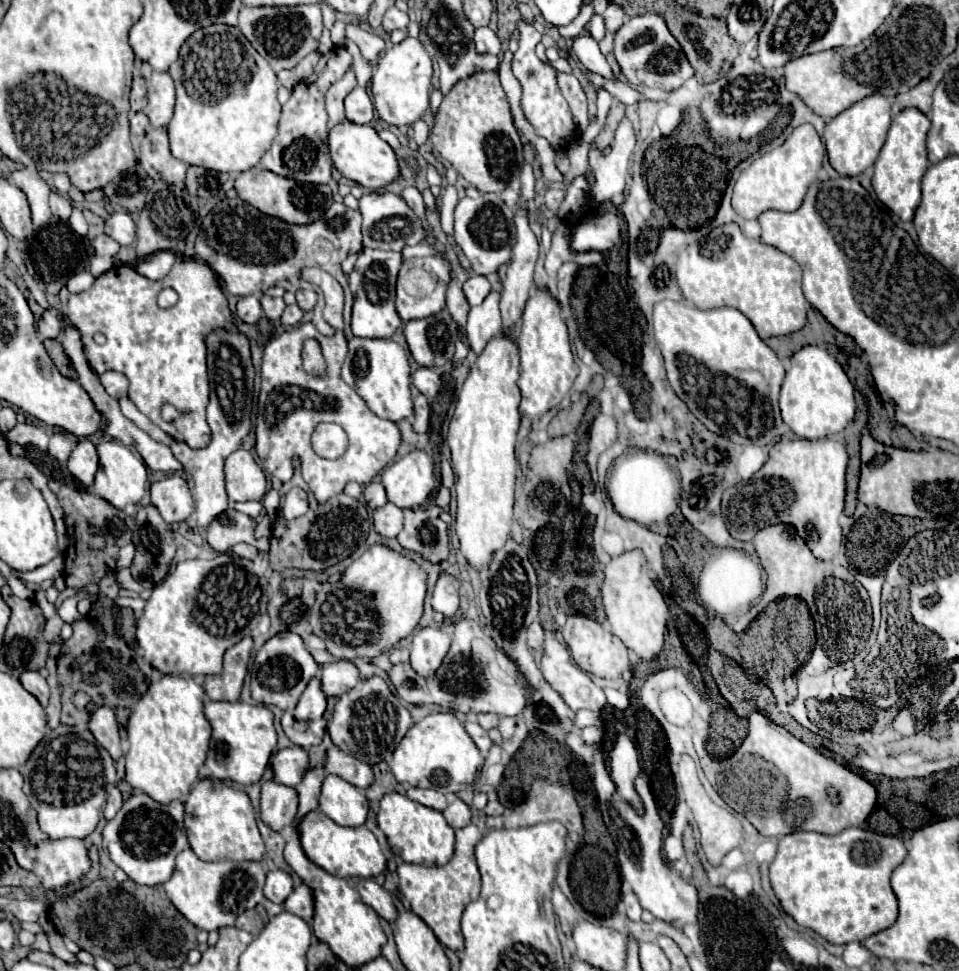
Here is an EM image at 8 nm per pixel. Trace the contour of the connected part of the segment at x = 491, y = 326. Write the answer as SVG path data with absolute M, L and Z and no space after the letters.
M490 292L486 300L478 306L470 308L468 322L466 322L466 336L470 348L480 354L486 342L502 332L502 318L498 310L498 292Z

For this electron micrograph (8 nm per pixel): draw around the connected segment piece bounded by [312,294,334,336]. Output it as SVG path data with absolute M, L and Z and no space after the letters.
M320 294L320 296L318 296L318 302L316 302L316 308L314 308L314 318L312 318L312 322L314 322L314 326L316 326L322 334L332 336L332 334L334 334L334 328L324 322L324 318L322 318L322 308L324 308L324 298L322 298L322 294Z

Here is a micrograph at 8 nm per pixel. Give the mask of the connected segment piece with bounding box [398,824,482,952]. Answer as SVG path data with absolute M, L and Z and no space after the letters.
M468 824L456 830L456 850L446 866L422 866L422 864L400 864L398 866L398 888L410 902L412 912L416 912L436 934L436 938L450 950L464 950L464 940L460 932L460 918L466 904L480 896L480 872L476 866L474 848L480 842L482 832L476 824Z

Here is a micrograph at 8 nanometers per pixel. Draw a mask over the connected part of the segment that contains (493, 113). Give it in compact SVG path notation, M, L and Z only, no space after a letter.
M476 72L454 84L444 96L430 132L430 142L480 192L502 192L520 176L524 162L520 134L512 122L498 72Z

